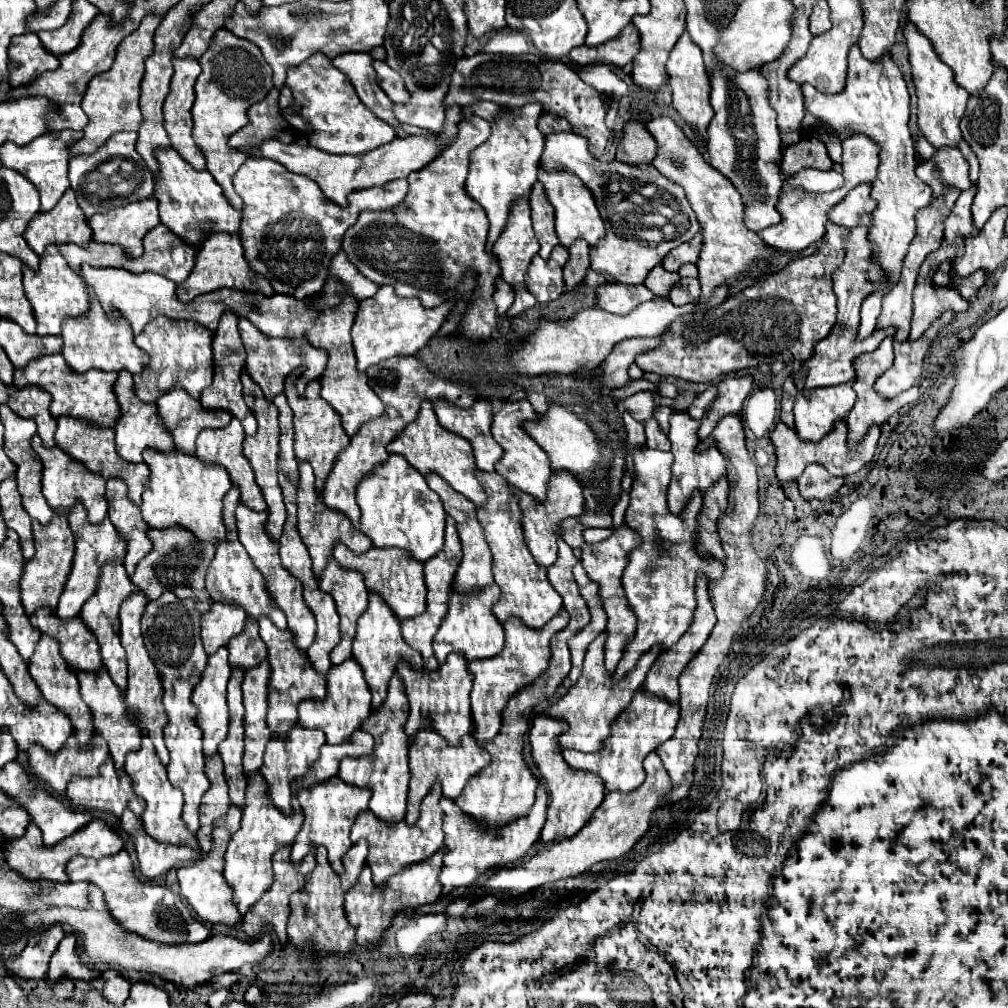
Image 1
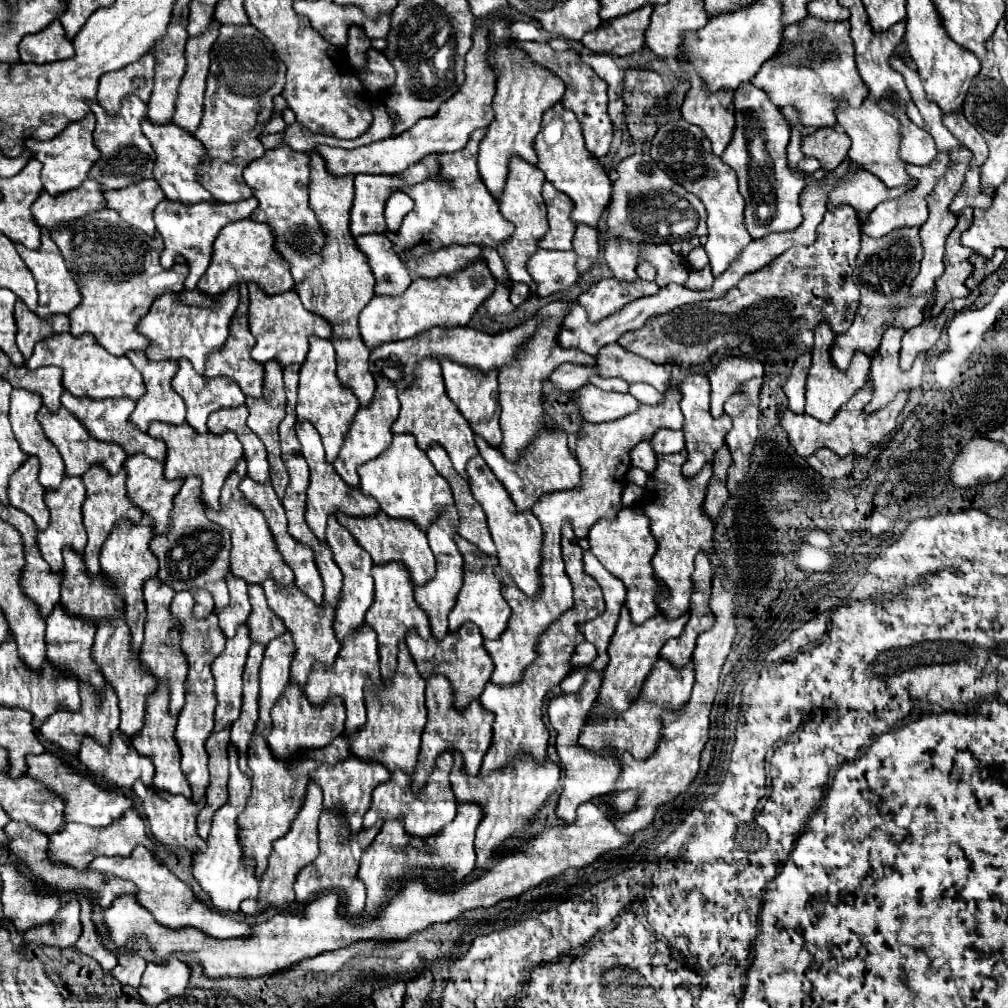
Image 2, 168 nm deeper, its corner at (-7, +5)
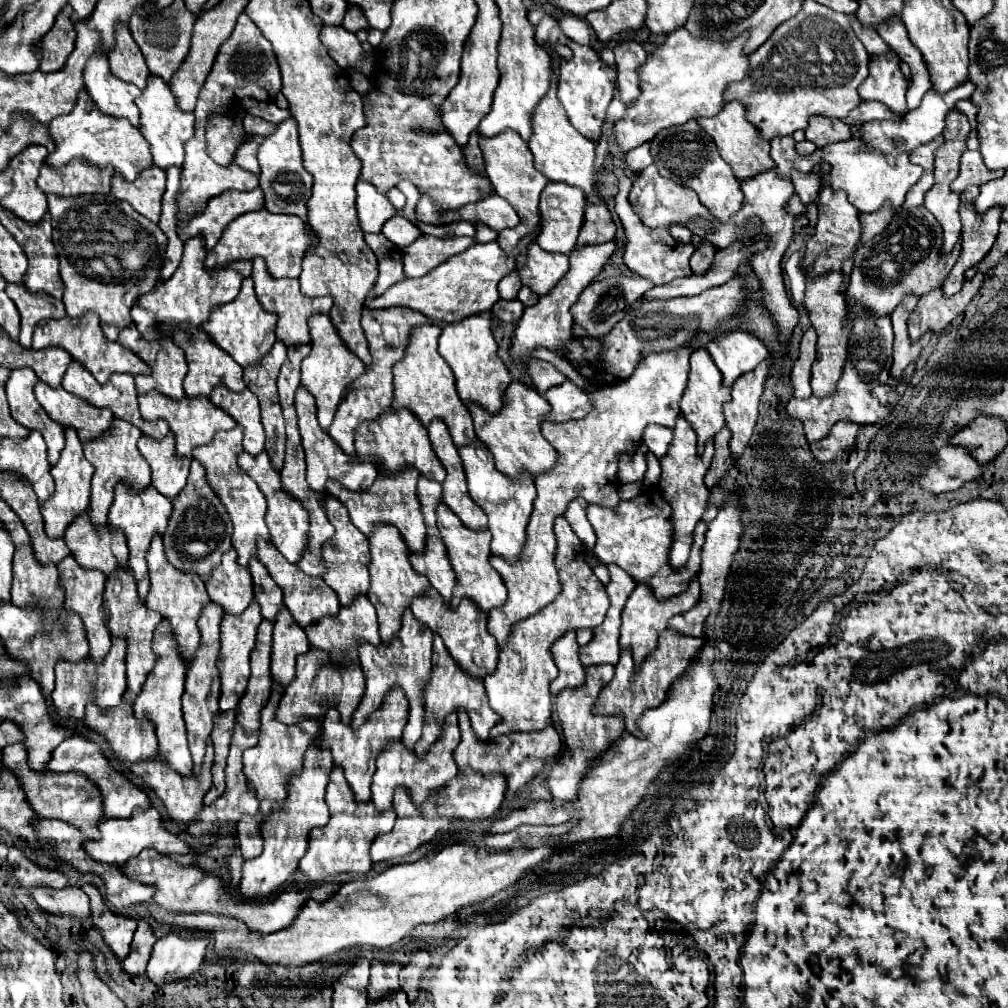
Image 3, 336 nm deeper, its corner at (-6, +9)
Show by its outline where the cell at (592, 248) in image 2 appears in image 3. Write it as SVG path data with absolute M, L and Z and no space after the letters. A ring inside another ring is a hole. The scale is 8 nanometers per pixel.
M590 204L586 208L584 216L584 226L578 236L576 246L588 246L588 244L604 244L614 240L612 236L616 234L616 224L612 220L610 210L606 204Z

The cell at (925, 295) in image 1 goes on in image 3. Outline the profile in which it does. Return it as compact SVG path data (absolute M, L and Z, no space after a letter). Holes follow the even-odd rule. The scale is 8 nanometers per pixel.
M972 186L962 192L960 200L960 218L962 218L962 252L954 264L950 276L944 280L944 296L952 296L962 288L964 272L976 266L992 248L998 236L1000 208L990 208L984 216L976 216L974 200L980 194L980 188Z

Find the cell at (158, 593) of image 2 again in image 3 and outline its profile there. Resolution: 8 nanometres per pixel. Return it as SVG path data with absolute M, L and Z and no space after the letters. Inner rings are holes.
M156 536L156 540L152 540L148 556L146 556L148 568L150 568L150 592L146 596L146 604L150 610L156 610L164 618L170 620L172 632L176 634L176 640L178 640L178 648L180 648L182 656L190 662L200 644L200 632L198 632L196 620L200 616L202 606L208 602L208 594L206 594L206 586L200 580L200 576L180 572L178 568L172 568L172 564L168 564L168 558L164 556L162 546L164 546L162 536Z

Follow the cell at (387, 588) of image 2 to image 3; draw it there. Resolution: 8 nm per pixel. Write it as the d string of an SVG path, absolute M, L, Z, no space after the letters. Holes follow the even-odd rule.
M380 524L380 528L372 528L370 536L370 590L368 598L376 608L378 624L380 624L380 638L382 642L390 642L394 634L400 630L400 618L406 606L410 606L412 598L420 592L424 592L430 584L424 580L424 576L416 574L408 560L408 546L404 544L404 538L398 534L396 526Z

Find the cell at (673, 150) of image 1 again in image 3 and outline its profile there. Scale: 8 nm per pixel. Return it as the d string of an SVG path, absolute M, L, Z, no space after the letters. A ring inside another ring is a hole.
M696 120L658 132L656 140L650 142L650 152L660 176L692 188L718 220L728 220L742 208L744 194L740 190L740 180L736 180L730 164L722 160L714 140L696 124Z

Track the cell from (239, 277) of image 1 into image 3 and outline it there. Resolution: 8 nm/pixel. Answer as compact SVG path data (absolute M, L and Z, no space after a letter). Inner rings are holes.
M266 208L248 212L228 224L218 244L208 252L206 266L214 268L216 264L228 264L234 260L254 260L264 258L268 264L268 270L274 278L298 278L302 268L304 252L308 252L308 244L316 244L316 236L312 236L312 228L308 228L306 222L302 222L298 216L292 214L272 214Z

